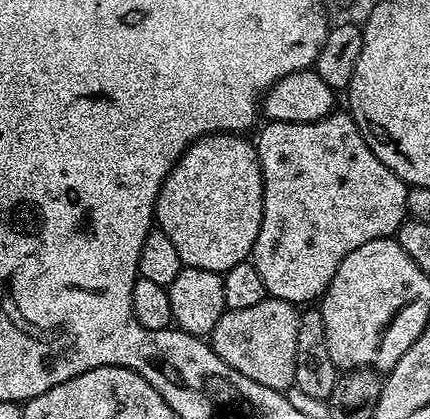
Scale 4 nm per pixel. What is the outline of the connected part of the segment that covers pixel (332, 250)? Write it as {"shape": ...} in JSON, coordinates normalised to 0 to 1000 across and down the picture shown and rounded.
{"shape":[[[777,263],[774,272],[721,294],[626,289],[614,298],[593,329],[616,453],[612,527],[584,623],[602,642],[602,661],[612,661],[612,680],[633,711],[719,728],[726,714],[728,721],[744,716],[756,702],[770,661],[779,661],[779,642],[788,642],[807,604],[835,594],[835,585],[853,585],[853,575],[921,563],[951,511],[951,446],[863,365],[821,277],[800,263]]]}

